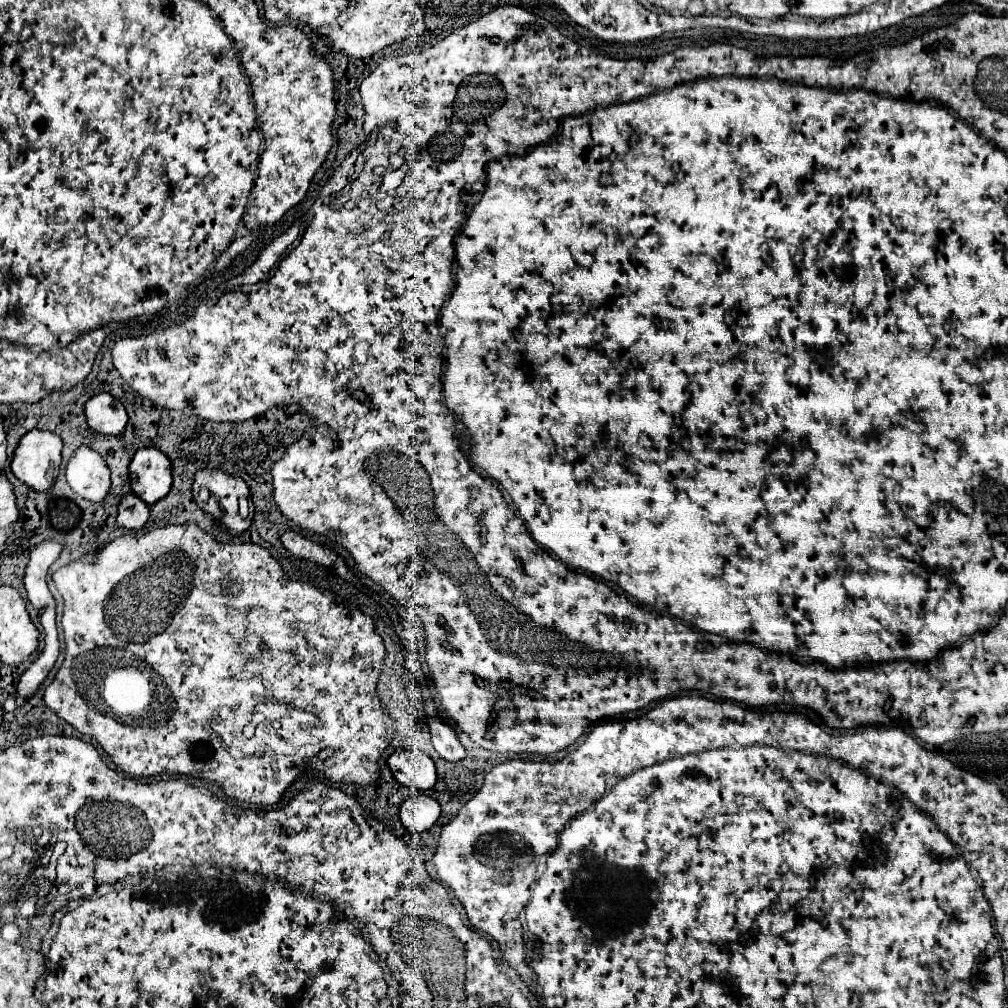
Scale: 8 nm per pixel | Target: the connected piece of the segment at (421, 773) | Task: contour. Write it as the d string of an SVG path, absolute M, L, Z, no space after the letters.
M403 750L395 752L389 758L389 768L395 780L413 792L423 792L435 786L435 764L433 760L417 750Z

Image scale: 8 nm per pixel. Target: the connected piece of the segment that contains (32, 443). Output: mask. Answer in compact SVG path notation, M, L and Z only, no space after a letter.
M29 430L13 456L13 474L37 492L47 492L61 464L61 438L51 430Z

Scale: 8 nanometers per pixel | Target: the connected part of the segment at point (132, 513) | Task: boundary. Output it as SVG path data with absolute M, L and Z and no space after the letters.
M135 494L123 496L123 500L119 502L117 524L121 528L141 530L147 520L149 520L149 506L145 502L141 502L141 498L137 498Z

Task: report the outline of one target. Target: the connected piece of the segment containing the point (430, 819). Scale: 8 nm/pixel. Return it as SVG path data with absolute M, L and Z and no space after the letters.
M417 794L401 806L399 818L409 832L421 834L437 822L439 814L441 814L441 808L435 798L425 796L425 794Z

